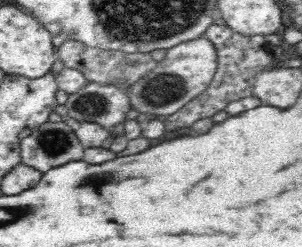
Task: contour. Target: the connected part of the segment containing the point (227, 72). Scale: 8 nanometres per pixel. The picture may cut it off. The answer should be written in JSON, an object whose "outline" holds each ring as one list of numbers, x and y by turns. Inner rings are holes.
{"outline":[[212,24,208,26,203,37,208,39,217,51,217,70,210,85,193,101,186,103,177,113,163,117,163,123,168,131,176,131,182,127,190,127,196,121,212,118,214,114,225,110,228,103,252,96,252,86,255,77,262,71,279,67,279,61,270,52,271,44,264,36,247,36,236,33,226,24]]}

